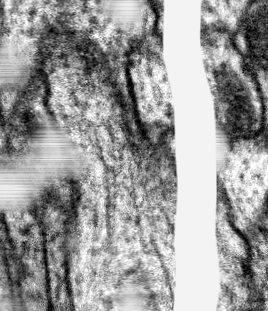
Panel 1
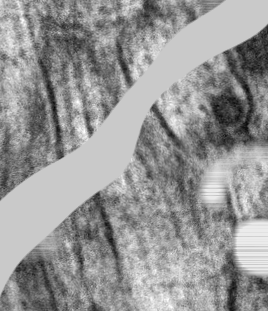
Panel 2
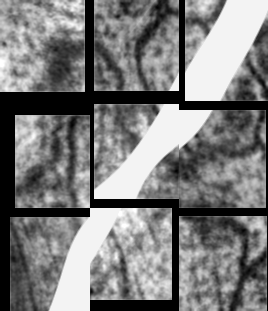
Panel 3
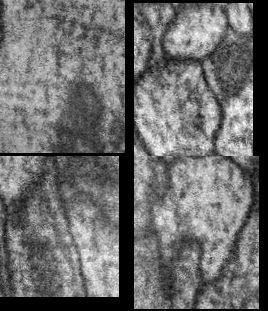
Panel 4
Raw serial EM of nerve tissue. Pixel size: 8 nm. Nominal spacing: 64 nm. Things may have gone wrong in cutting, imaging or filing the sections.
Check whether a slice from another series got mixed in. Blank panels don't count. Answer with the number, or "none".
none

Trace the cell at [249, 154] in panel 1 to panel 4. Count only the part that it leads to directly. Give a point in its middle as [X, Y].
[208, 199]

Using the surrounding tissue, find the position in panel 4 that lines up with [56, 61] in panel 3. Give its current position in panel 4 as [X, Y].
[60, 84]

